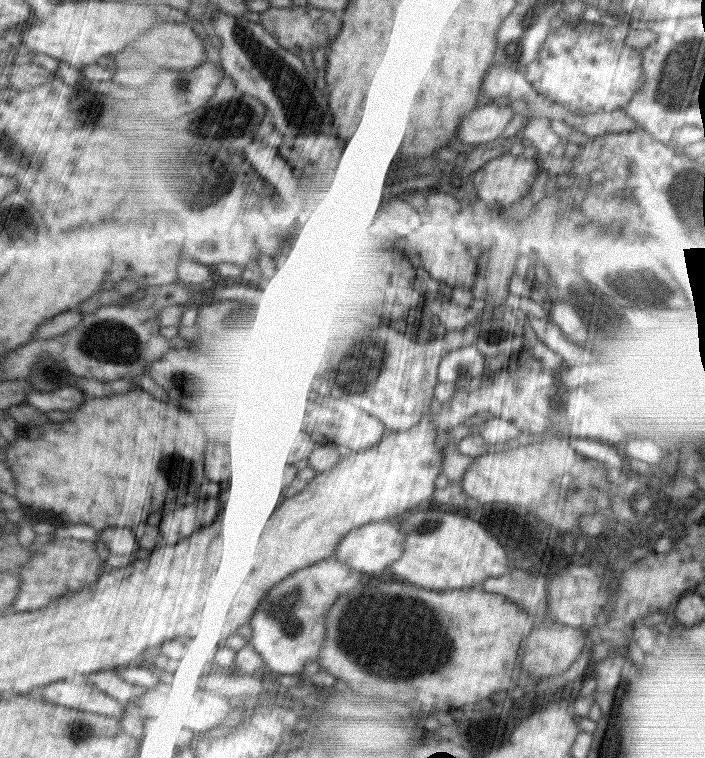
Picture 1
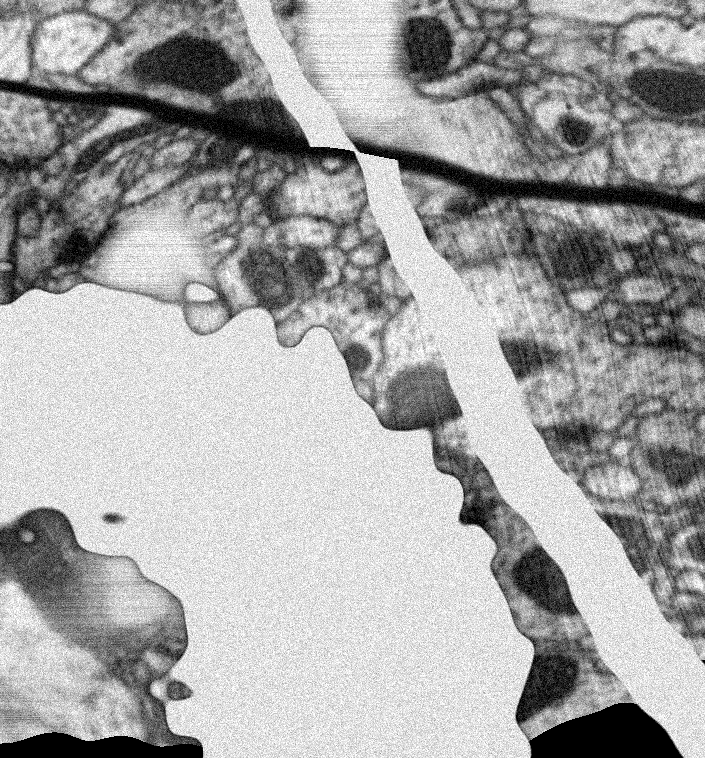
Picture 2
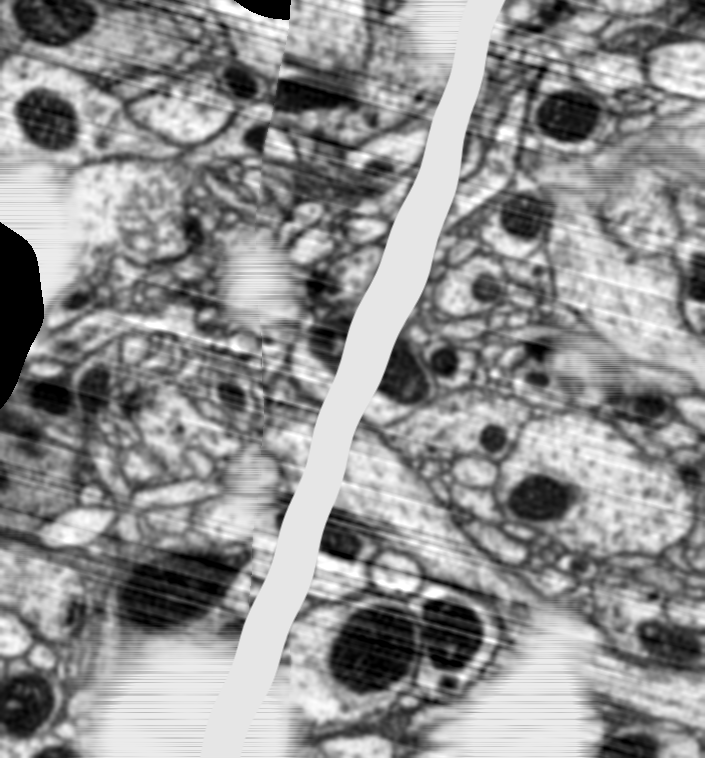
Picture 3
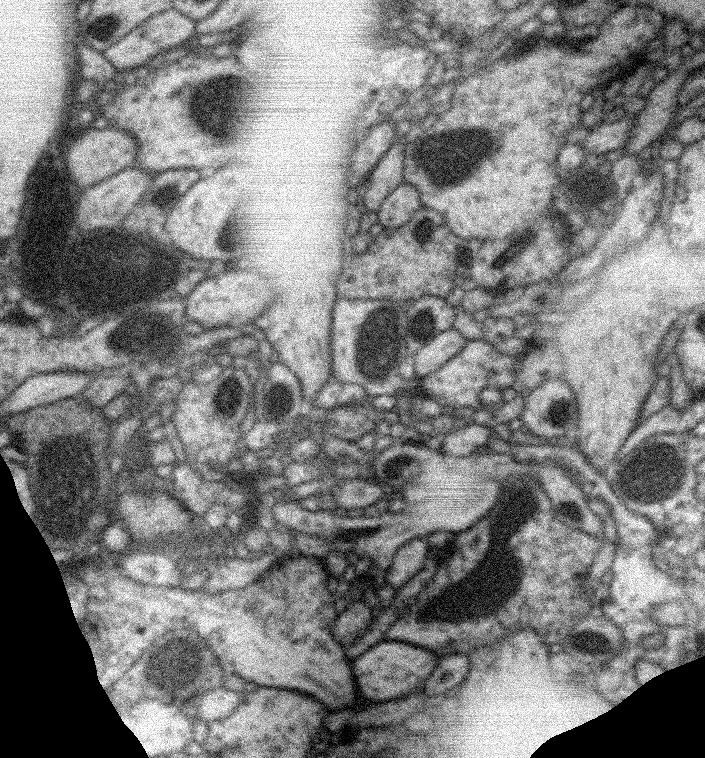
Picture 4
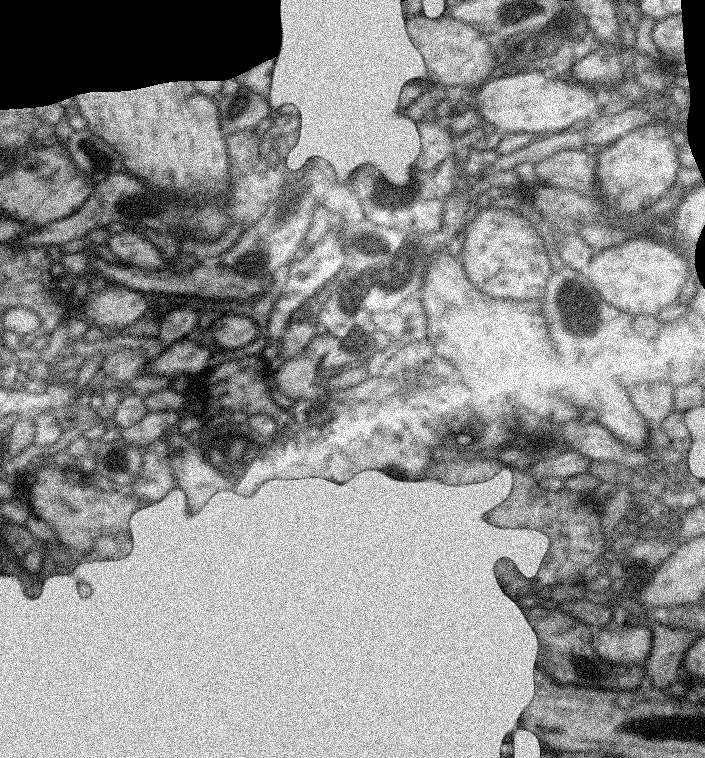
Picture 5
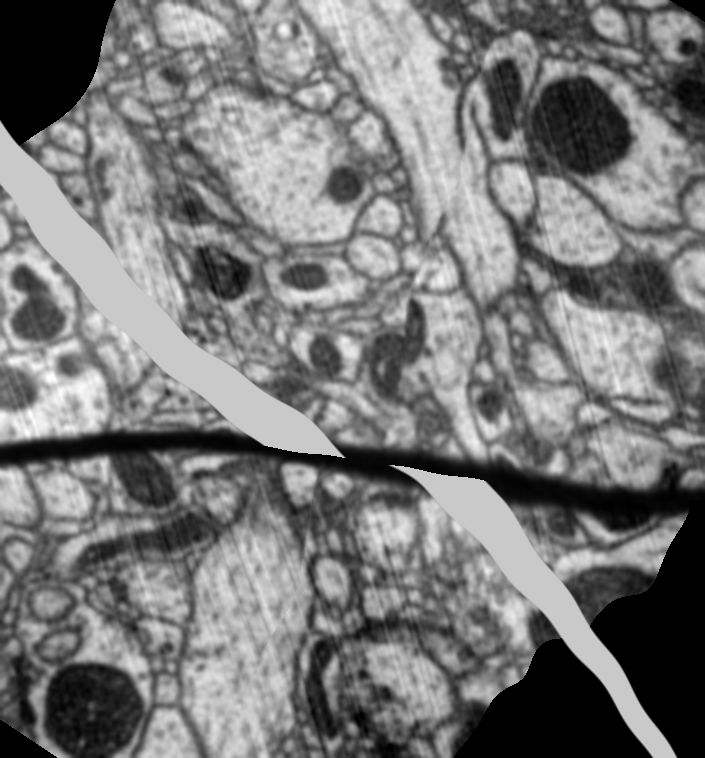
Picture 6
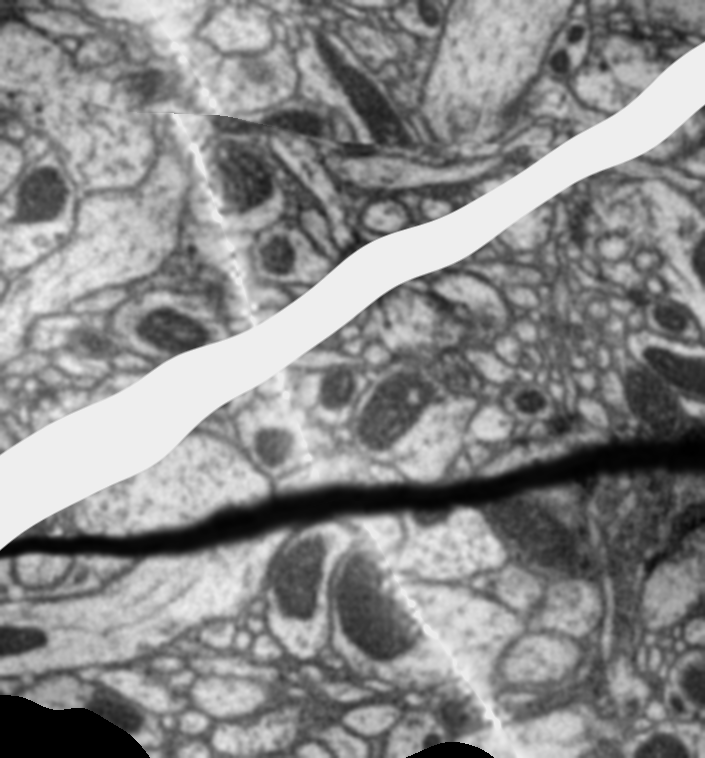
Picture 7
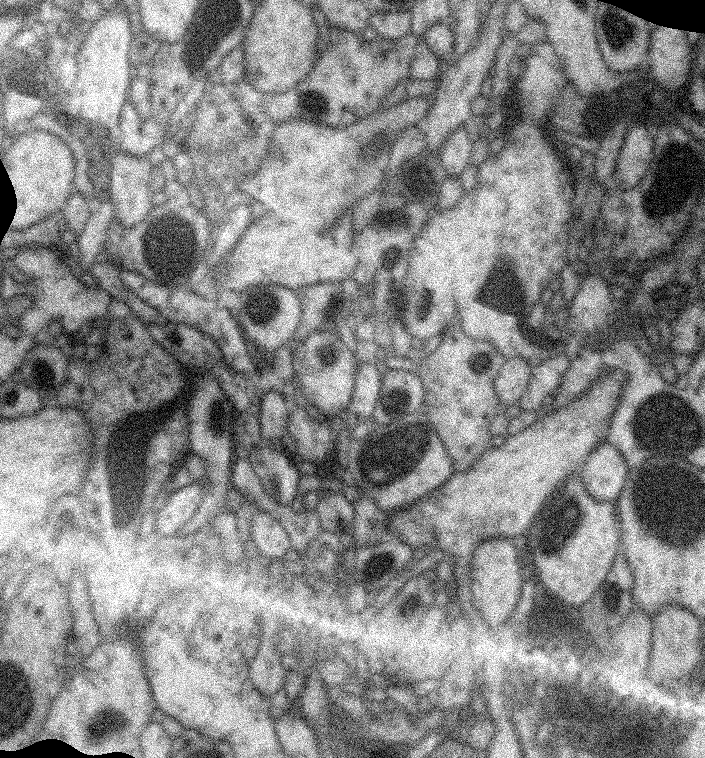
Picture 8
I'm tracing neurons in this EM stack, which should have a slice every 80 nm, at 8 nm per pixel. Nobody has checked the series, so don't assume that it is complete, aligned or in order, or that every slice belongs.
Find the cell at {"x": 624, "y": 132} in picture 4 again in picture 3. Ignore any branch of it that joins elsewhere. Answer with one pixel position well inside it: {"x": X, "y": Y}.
{"x": 677, "y": 435}

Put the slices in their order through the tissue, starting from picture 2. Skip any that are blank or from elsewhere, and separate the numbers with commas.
2, 4, 8, 3, 5, 7, 1, 6

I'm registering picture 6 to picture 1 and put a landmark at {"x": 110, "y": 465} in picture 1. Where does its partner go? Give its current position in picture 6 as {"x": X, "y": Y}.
{"x": 271, "y": 163}

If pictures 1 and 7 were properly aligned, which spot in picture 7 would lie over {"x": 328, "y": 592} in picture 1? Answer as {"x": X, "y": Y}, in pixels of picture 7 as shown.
{"x": 338, "y": 556}

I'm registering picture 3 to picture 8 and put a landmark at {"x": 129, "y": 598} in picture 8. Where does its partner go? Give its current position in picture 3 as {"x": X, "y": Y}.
{"x": 178, "y": 128}

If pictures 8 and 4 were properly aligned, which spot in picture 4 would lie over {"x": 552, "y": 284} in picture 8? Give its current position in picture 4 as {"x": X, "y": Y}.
{"x": 438, "y": 103}

